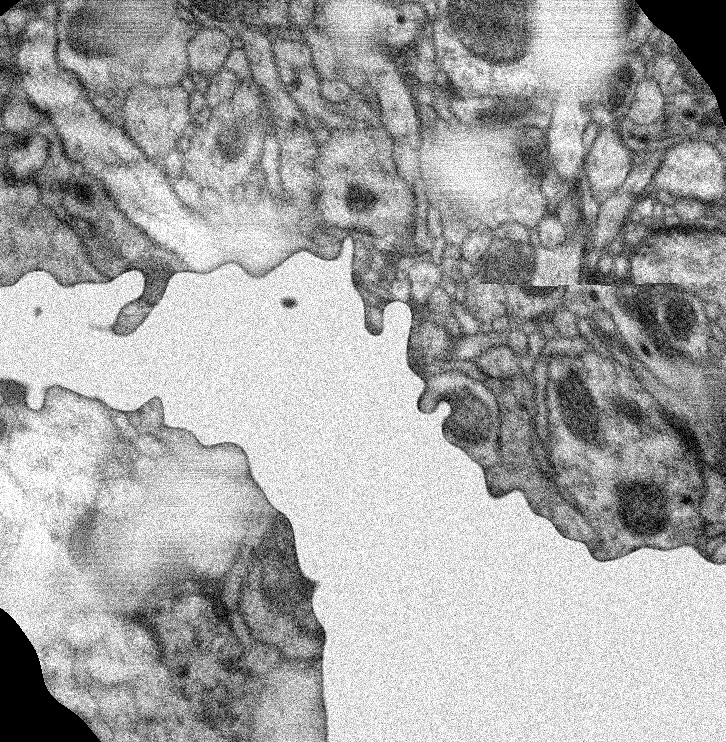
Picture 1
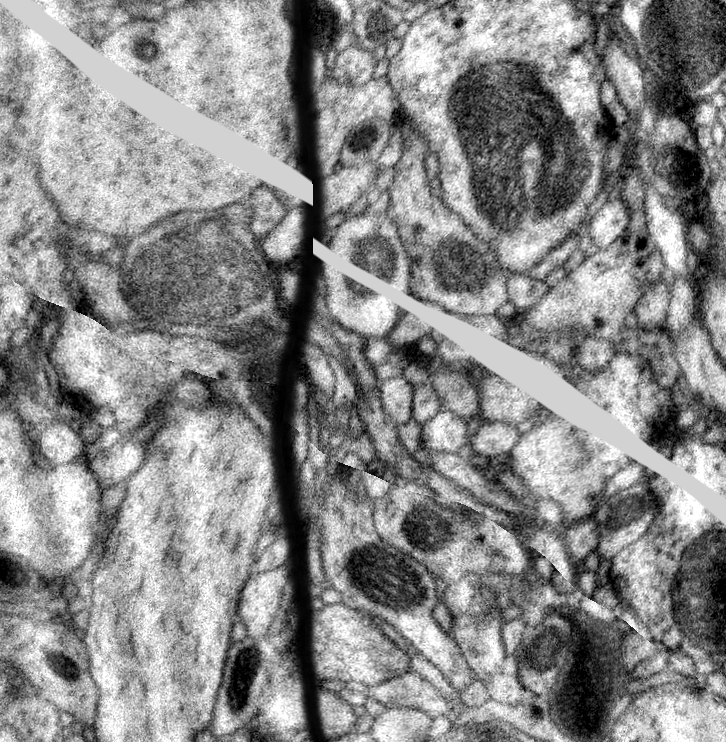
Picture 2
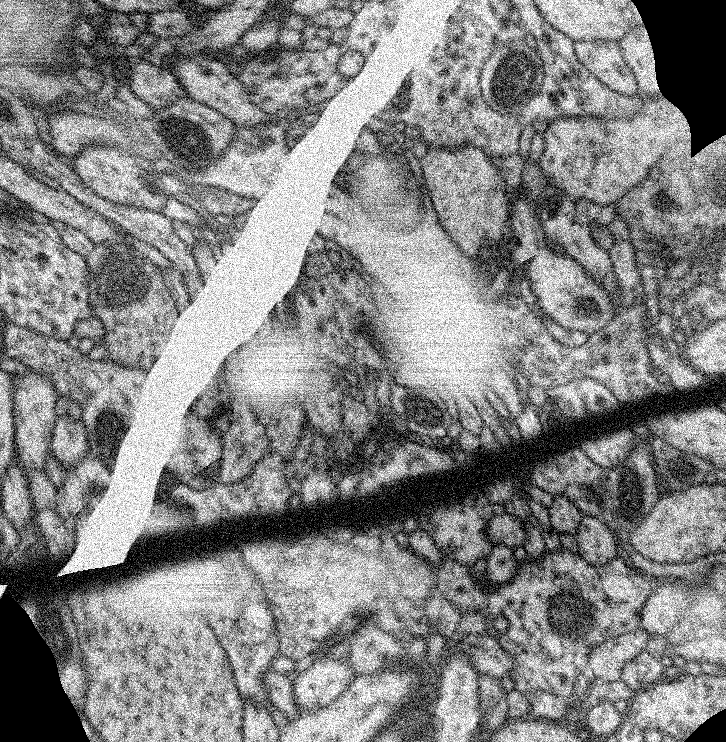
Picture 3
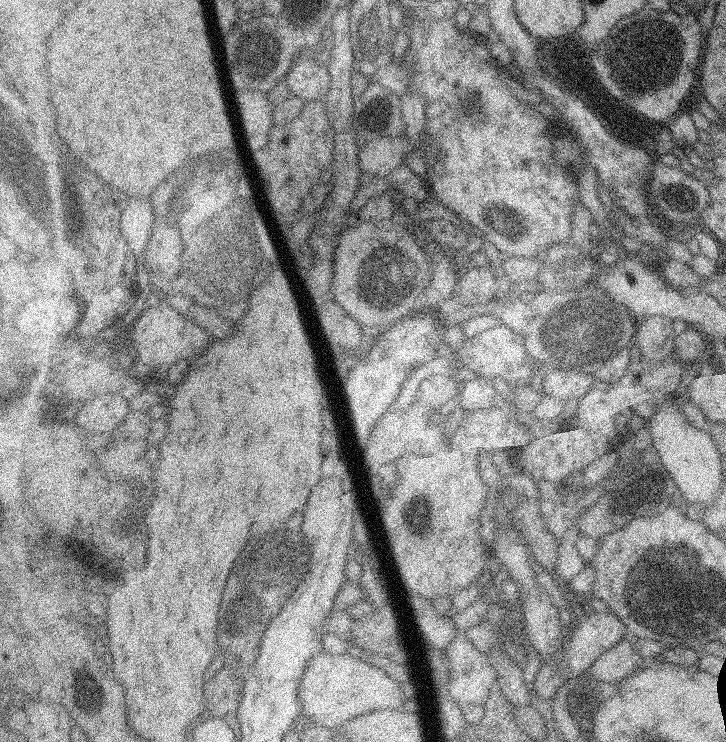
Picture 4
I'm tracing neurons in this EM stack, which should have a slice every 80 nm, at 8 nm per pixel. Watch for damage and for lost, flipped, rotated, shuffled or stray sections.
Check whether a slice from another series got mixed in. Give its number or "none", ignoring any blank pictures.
3

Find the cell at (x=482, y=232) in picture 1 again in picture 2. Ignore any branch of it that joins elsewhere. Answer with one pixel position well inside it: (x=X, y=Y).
(x=505, y=404)

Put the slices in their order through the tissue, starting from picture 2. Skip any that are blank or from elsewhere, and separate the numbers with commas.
2, 1, 4

